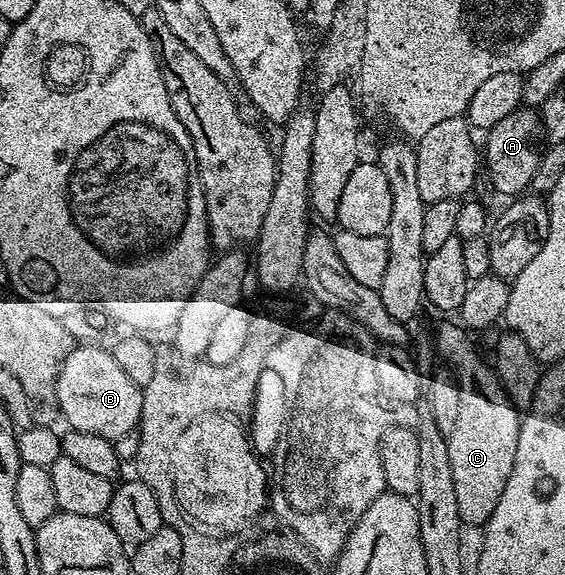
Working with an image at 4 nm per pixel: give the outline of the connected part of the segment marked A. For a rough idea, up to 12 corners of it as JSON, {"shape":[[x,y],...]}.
{"shape":[[521,107],[487,130],[482,165],[505,198],[523,194],[545,140]]}

